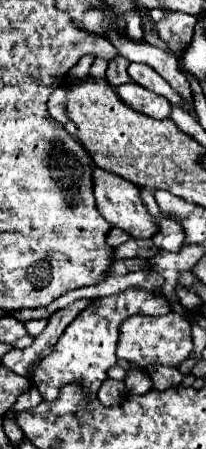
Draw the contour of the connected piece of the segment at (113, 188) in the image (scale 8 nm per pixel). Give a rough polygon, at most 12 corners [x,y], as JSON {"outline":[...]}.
{"outline":[[94,169],[100,215],[132,239],[158,231],[138,187]]}

